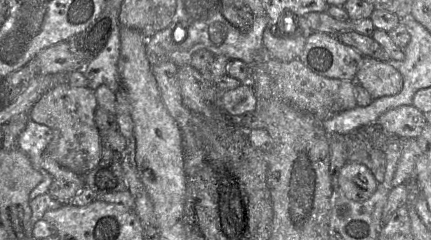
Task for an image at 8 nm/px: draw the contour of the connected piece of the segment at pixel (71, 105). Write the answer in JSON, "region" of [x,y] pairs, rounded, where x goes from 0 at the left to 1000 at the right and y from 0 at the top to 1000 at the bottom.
{"region":[[[151,342],[104,383],[67,463],[70,500],[111,525],[123,550],[107,638],[139,692],[186,733],[197,733],[237,667],[232,554],[218,504],[225,450],[218,375],[167,363]]]}

